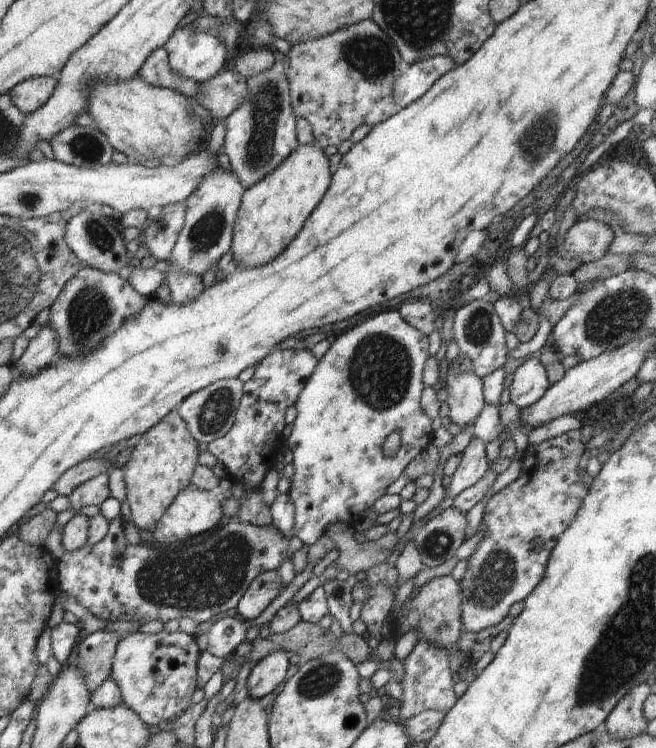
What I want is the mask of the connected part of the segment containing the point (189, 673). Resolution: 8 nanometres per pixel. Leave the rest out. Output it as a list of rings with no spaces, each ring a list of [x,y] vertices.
[[[179,629],[173,633],[164,630],[155,634],[130,633],[116,647],[110,677],[120,689],[122,702],[138,714],[147,727],[166,720],[170,722],[192,705],[192,694],[198,689],[196,670],[200,654],[195,636]]]

